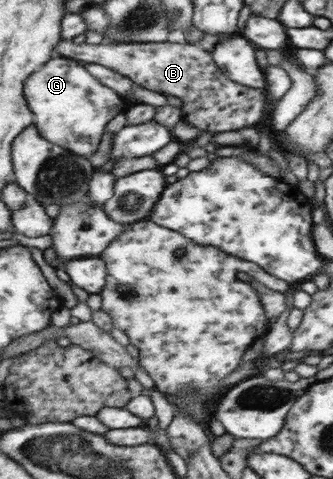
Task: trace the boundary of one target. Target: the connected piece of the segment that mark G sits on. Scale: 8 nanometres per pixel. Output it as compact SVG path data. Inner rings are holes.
M56 56L54 60L46 62L46 66L42 66L42 70L34 72L34 78L30 78L30 82L26 82L26 100L30 102L30 110L34 110L34 114L38 116L36 126L38 126L38 130L42 130L42 136L46 140L88 157L91 157L100 148L102 138L106 137L104 132L106 132L108 122L114 120L116 114L126 113L128 110L126 98L122 94L118 94L118 91L112 90L110 86L100 82L94 74L90 74L89 68L81 61L65 56Z

